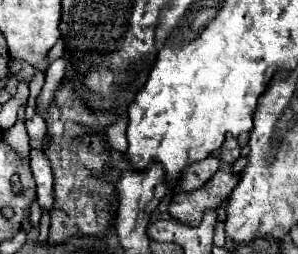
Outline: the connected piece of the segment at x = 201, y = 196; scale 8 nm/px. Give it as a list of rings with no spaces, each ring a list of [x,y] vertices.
[[[227,137],[221,147],[221,169],[209,179],[209,183],[195,191],[177,191],[169,205],[169,215],[175,221],[181,221],[189,227],[197,227],[203,219],[203,213],[217,209],[225,201],[233,187],[239,183],[239,175],[231,171],[231,165],[237,161],[241,147],[233,137]]]

